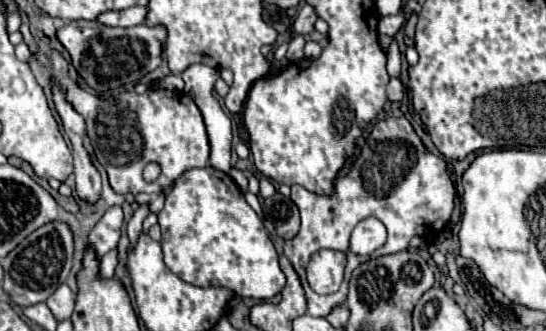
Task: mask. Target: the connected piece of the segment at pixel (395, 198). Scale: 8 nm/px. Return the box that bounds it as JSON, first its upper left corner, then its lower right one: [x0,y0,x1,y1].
[284,118,454,286]

